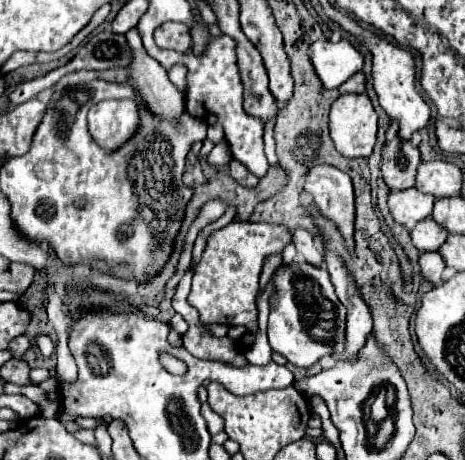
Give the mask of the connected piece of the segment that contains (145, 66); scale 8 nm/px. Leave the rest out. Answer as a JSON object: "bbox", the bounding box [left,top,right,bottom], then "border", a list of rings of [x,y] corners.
{"bbox":[125,27,185,121],"border":[[[133,27],[125,33],[125,37],[133,49],[133,65],[129,67],[129,77],[135,81],[135,89],[145,99],[145,105],[157,117],[165,117],[169,121],[177,119],[177,115],[181,115],[185,109],[183,95],[169,81],[167,71],[147,55],[137,29]]]}

